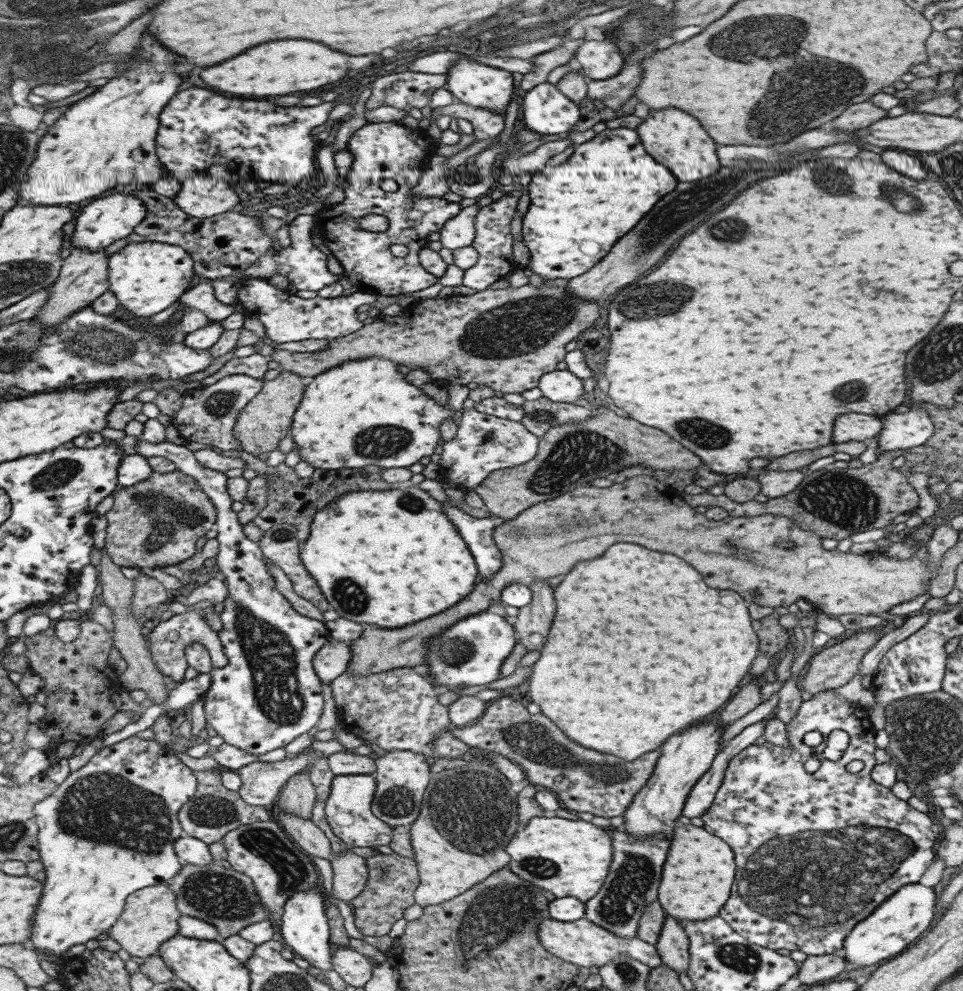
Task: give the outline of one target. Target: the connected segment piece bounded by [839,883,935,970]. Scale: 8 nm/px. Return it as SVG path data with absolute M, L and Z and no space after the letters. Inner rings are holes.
M920 883L901 886L876 906L871 914L855 924L844 937L839 953L843 960L855 964L855 970L881 964L902 953L910 942L929 929L929 923L934 918L934 908L935 895L931 887Z

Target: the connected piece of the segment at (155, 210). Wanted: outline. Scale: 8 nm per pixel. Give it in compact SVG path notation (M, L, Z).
M149 187L134 191L134 194L143 202L145 215L133 228L133 234L143 236L143 240L163 242L186 250L193 260L193 275L199 278L213 279L237 275L253 262L257 262L265 252L273 249L275 238L261 231L257 217L227 211L213 217L195 218L186 215L172 199L153 192Z

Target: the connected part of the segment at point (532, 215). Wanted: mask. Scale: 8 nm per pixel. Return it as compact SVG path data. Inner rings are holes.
M615 128L575 144L563 163L544 166L525 183L529 204L522 217L521 238L529 252L526 269L543 280L569 280L595 266L657 200L672 192L677 180L645 152L635 130Z

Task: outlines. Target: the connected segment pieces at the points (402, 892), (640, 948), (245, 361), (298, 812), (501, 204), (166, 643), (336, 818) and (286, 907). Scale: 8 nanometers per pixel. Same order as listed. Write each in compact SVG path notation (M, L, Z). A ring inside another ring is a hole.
M377 854L364 858L368 873L365 887L353 897L350 906L360 936L380 937L389 933L391 924L403 917L403 911L414 903L414 890L419 885L415 860L399 854Z
M545 918L539 922L537 930L539 943L547 953L561 960L571 962L578 967L589 968L589 966L595 966L595 968L599 968L619 956L633 958L633 960L647 965L650 969L662 964L661 958L659 958L653 945L636 936L629 939L618 938L615 934L585 918L573 922L559 922L551 918Z
M257 352L242 358L232 358L226 361L221 368L199 381L200 387L210 386L218 382L224 376L231 374L243 374L255 380L262 380L263 373L267 370L268 359Z
M306 771L293 774L282 787L279 794L279 811L309 821L316 796Z
M503 195L493 199L489 205L479 208L475 215L475 221L473 221L475 236L470 244L477 253L477 260L471 268L463 271L461 286L467 286L467 288L473 288L479 292L519 268L519 265L513 260L513 238L510 232L510 220L515 214L516 205L517 198Z
M186 611L175 614L164 621L159 621L150 633L146 635L146 640L148 641L148 650L155 668L167 680L174 683L183 681L183 672L187 668L184 651L193 642L205 646L205 650L207 650L210 656L212 667L219 668L227 664L227 657L223 654L219 636L214 630L211 630L211 627L207 626L207 622L203 620L203 614L200 614L199 611Z
M368 774L334 775L331 780L329 794L324 801L324 818L334 836L337 836L347 848L374 849L376 846L386 846L391 841L392 828L370 812L375 787L374 777Z
M321 888L296 891L283 904L279 924L279 936L284 947L289 947L298 958L313 968L319 968L322 973L331 970L331 946L325 914L327 903L324 898Z

